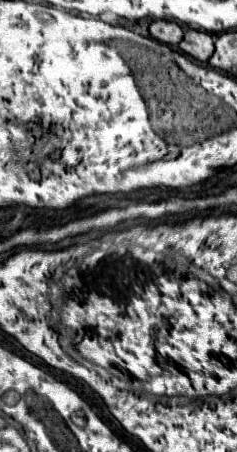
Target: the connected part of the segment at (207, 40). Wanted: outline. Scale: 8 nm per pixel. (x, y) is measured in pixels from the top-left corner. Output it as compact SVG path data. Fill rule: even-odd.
M187 30L183 42L179 44L179 50L191 58L195 58L197 62L207 62L215 50L213 46L213 36L201 30Z

